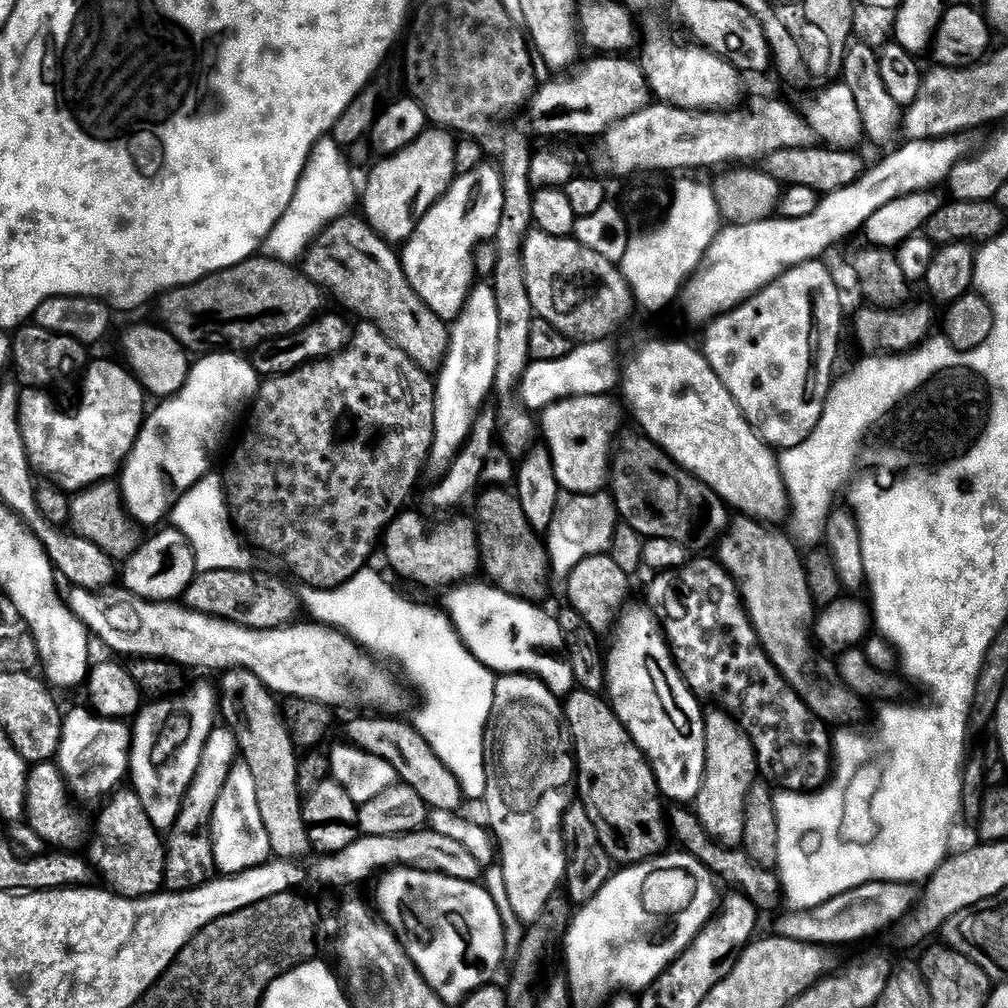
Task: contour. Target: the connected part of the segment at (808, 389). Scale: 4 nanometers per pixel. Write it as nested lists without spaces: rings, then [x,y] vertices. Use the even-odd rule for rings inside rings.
[[[808,260],[782,273],[773,284],[748,297],[744,303],[723,312],[707,325],[702,351],[710,362],[714,374],[730,390],[734,402],[761,436],[765,444],[776,450],[793,448],[810,434],[824,413],[824,403],[832,389],[832,367],[840,352],[840,331],[846,328],[844,308],[840,305],[840,288],[830,269],[820,260]]]

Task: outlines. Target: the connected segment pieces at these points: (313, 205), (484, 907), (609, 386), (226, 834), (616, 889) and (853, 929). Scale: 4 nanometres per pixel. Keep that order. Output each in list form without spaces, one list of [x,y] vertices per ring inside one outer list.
[[[331,136],[324,137],[312,151],[311,158],[304,168],[303,178],[301,178],[298,190],[295,191],[295,197],[291,200],[290,206],[287,207],[286,214],[276,223],[274,231],[271,232],[268,244],[273,248],[273,255],[284,263],[297,263],[305,254],[307,248],[318,233],[325,229],[327,225],[335,221],[335,219],[345,215],[355,198],[358,198],[358,184],[355,184],[350,166],[343,154],[343,147],[337,143]]]
[[[399,867],[389,871],[384,878],[380,884],[381,898],[390,907],[400,911],[405,930],[416,939],[420,947],[413,947],[410,952],[416,969],[424,975],[424,981],[438,993],[445,1005],[463,1005],[464,1000],[489,983],[500,964],[505,963],[503,922],[494,898],[483,883],[450,878],[440,872],[420,872],[417,868]]]
[[[604,340],[580,342],[572,352],[554,361],[533,359],[521,378],[518,395],[529,410],[543,410],[569,396],[608,396],[617,391],[622,380],[622,368],[616,364],[616,352]]]
[[[243,760],[232,768],[226,786],[218,798],[212,820],[212,845],[217,869],[225,875],[240,873],[264,864],[271,857],[268,831],[258,805],[258,786],[250,766]]]
[[[672,851],[613,871],[606,886],[602,886],[595,898],[573,915],[572,923],[568,926],[566,948],[568,944],[568,952],[572,955],[570,983],[577,997],[604,996],[607,992],[615,993],[620,989],[651,988],[652,983],[692,945],[696,935],[712,919],[722,900],[722,892],[716,889],[717,877],[689,852]]]
[[[879,880],[863,884],[846,894],[838,894],[838,898],[830,898],[830,902],[811,912],[791,911],[784,920],[782,934],[791,940],[821,946],[856,944],[859,940],[868,940],[886,931],[891,924],[899,925],[912,915],[922,899],[922,892],[916,888],[919,887],[915,883],[903,880]]]

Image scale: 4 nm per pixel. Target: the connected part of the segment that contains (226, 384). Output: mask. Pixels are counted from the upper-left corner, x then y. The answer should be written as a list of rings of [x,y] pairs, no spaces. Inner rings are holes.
[[[216,350],[191,365],[182,390],[147,415],[135,446],[120,472],[124,504],[143,527],[166,520],[177,503],[202,477],[209,475],[214,456],[236,416],[259,395],[262,378],[241,353]]]

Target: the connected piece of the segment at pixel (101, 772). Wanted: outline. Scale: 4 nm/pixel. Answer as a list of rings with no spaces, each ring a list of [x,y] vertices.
[[[86,706],[76,708],[64,716],[60,749],[56,752],[54,760],[60,765],[60,772],[64,775],[69,793],[77,801],[103,801],[123,785],[120,784],[123,780],[125,783],[130,772],[131,751],[132,728],[123,719],[99,715]]]

